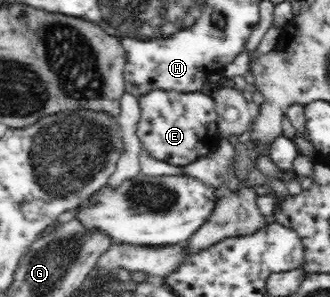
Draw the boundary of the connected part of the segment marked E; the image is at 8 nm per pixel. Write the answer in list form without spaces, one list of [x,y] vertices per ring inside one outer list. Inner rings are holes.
[[[155,89],[138,96],[141,118],[137,124],[137,139],[143,151],[156,160],[185,167],[197,158],[205,158],[218,144],[218,115],[212,95],[202,91],[183,93]]]

